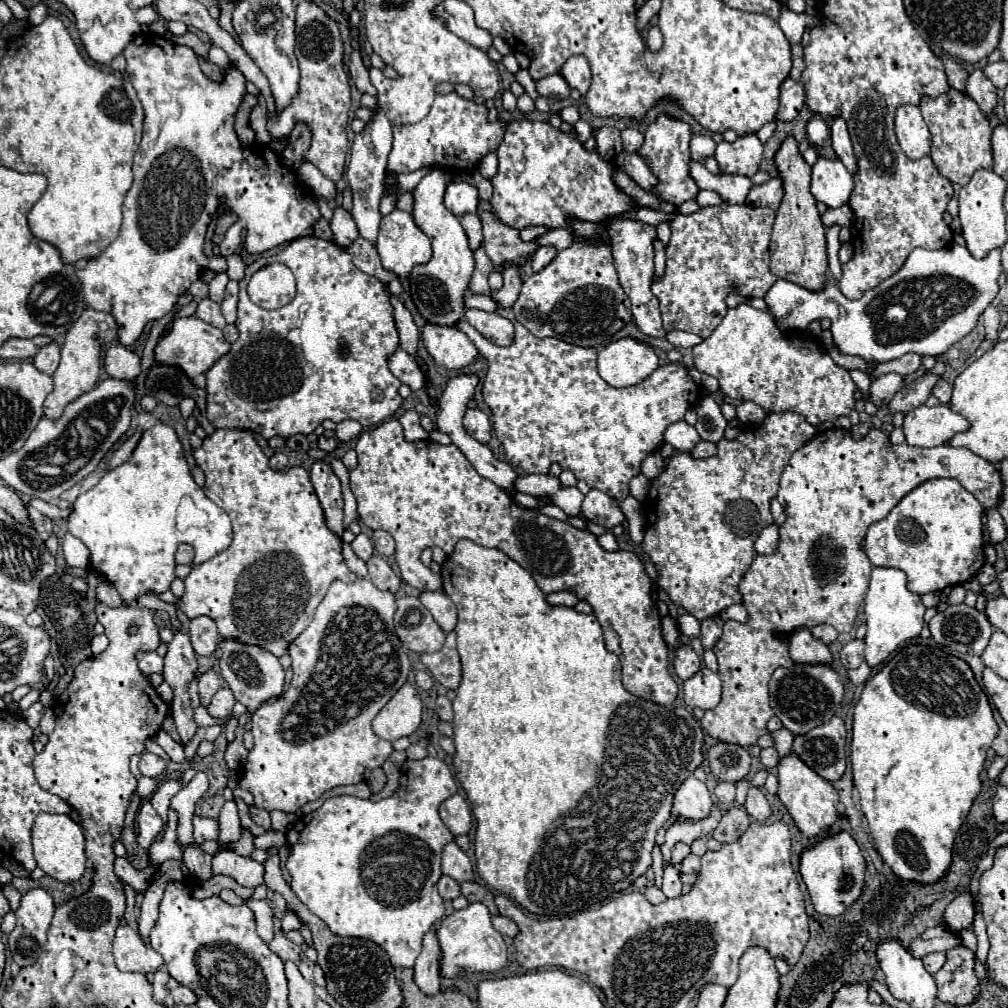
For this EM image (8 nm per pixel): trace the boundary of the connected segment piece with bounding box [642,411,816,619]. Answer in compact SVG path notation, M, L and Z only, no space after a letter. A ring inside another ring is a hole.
M784 411L784 415L766 415L762 425L742 429L736 439L720 439L716 443L716 457L692 459L688 453L672 455L662 475L652 479L650 493L644 501L648 529L642 547L656 567L656 581L652 587L664 589L676 605L684 607L696 619L714 617L722 609L740 603L742 595L738 593L738 581L756 557L754 539L758 531L772 525L770 501L778 493L780 475L790 455L812 439L814 433L816 427L808 427L800 415Z

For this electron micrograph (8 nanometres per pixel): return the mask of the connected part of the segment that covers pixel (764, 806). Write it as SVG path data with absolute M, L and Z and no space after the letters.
M750 787L748 797L746 797L746 811L756 821L764 821L770 817L770 813L772 813L770 805L768 805L764 791L760 787Z

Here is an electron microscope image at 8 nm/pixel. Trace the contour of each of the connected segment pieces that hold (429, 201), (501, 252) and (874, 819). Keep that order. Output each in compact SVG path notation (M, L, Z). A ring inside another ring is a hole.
M430 169L420 183L412 189L414 205L412 205L412 217L414 223L430 237L432 241L432 259L426 265L420 265L410 275L410 287L412 287L412 299L422 313L422 317L430 323L438 325L454 325L462 313L464 313L464 293L468 289L468 279L474 271L474 257L468 247L468 237L458 221L446 207L444 207L444 191L452 179L438 171Z
M482 213L482 231L484 231L484 249L490 261L494 263L494 269L500 271L506 261L510 263L524 263L528 257L534 255L536 245L534 241L524 243L518 237L518 229L512 229L504 223L500 223L494 215Z
M924 643L906 645L866 681L854 709L850 753L854 787L860 793L862 813L868 819L874 845L900 879L932 883L944 875L952 859L956 831L982 789L978 775L984 769L986 753L996 735L998 725L990 701L970 665L940 647L928 647Z

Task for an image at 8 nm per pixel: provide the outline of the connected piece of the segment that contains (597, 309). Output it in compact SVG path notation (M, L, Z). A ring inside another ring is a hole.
M576 241L572 247L560 251L542 271L530 275L520 291L520 297L514 303L514 317L536 337L556 337L572 345L580 347L598 347L606 337L614 337L630 319L630 301L624 295L616 269L612 263L612 253L608 243L604 245L588 245Z

